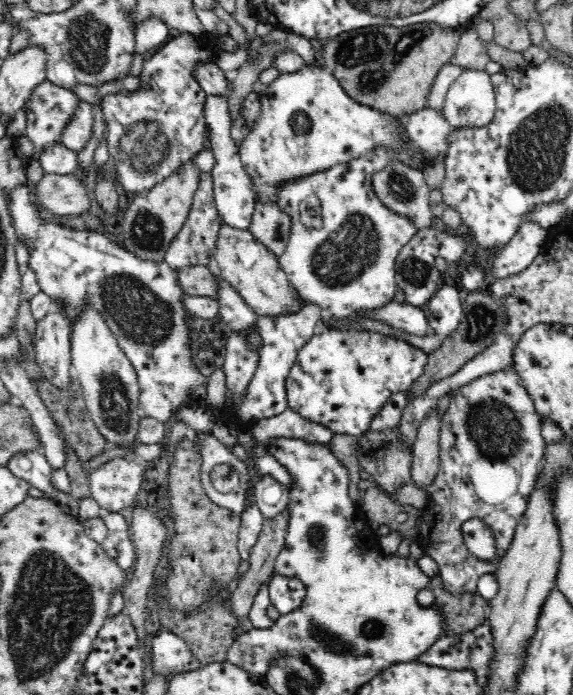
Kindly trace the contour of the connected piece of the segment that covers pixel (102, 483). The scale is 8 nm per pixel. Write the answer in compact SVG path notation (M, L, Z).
M133 456L116 457L89 475L91 497L100 505L103 513L119 513L123 508L135 505L135 498L141 489L142 476L142 466L133 461Z

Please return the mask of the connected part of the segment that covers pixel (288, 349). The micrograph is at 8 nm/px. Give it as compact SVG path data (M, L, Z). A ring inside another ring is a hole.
M306 302L303 309L293 315L278 316L278 318L271 318L270 316L257 318L256 325L260 329L263 345L259 350L259 363L256 372L240 400L237 400L233 396L233 392L230 392L229 388L227 388L224 394L226 402L220 407L220 413L216 415L216 412L210 412L215 417L215 422L224 422L232 427L244 423L253 425L262 418L278 416L289 407L285 387L286 379L292 370L292 365L298 356L300 348L316 335L319 331L318 324L320 320L327 314L320 307Z

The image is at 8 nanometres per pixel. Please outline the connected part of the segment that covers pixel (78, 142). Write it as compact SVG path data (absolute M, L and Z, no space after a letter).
M78 100L74 106L74 114L64 126L60 134L59 142L66 148L73 150L75 153L82 150L92 134L92 110L90 103L84 100Z

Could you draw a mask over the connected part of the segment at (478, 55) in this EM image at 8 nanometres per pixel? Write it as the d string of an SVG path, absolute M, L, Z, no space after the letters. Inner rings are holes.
M468 30L461 34L450 61L464 71L484 71L489 60L487 48L478 37L478 33L475 30Z

